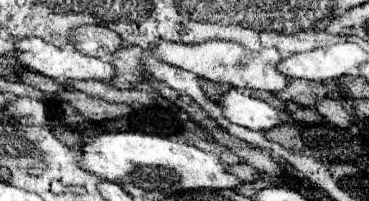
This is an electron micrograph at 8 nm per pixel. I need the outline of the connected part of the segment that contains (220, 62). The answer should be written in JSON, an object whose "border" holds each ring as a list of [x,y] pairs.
{"border":[[[161,40],[159,44],[155,44],[155,48],[149,50],[149,54],[153,54],[161,62],[193,72],[199,78],[205,78],[217,84],[229,84],[233,88],[279,92],[287,86],[287,78],[275,68],[275,64],[281,60],[281,54],[275,48],[249,52],[247,48],[235,42],[227,42],[227,40],[207,40],[201,44],[175,44],[175,42]]]}

